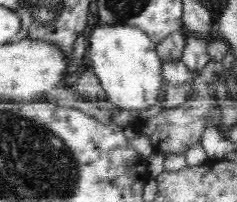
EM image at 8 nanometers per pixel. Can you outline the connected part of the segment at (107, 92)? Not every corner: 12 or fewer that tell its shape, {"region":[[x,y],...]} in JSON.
{"region":[[99,23],[91,68],[108,105],[160,100],[163,60],[138,28]]}

